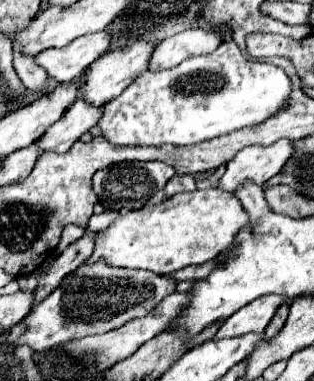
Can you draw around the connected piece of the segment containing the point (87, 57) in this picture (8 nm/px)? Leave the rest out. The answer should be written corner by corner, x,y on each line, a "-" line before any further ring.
107,31
83,35
63,49
45,49
43,53
35,55
35,63
43,67
47,75
57,83
71,83
87,69
87,65
91,65
109,49
109,39
111,37
107,35

